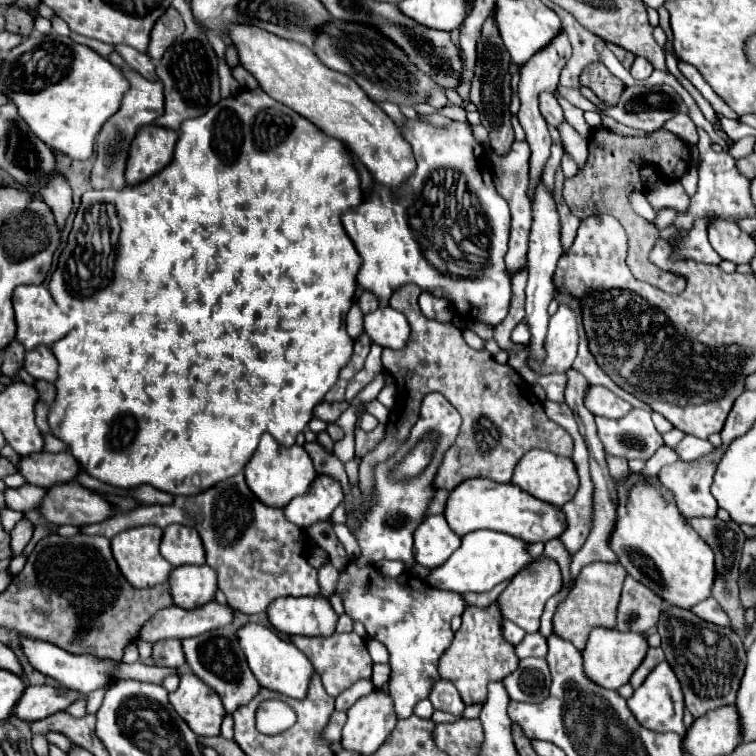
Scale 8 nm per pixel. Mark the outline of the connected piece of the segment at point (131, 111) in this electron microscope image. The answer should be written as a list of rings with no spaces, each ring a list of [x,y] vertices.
[[[122,68],[122,72],[128,76],[130,80],[130,90],[126,92],[120,110],[102,126],[100,134],[98,134],[98,152],[96,152],[96,162],[92,166],[90,172],[90,184],[94,190],[104,190],[104,188],[114,188],[120,190],[126,186],[126,178],[124,178],[124,170],[126,170],[126,160],[128,160],[128,152],[130,152],[130,144],[136,136],[136,132],[142,126],[152,124],[156,118],[160,118],[164,114],[164,94],[162,94],[162,82],[148,82],[142,80],[142,76],[138,76],[136,72],[132,72],[130,68]]]

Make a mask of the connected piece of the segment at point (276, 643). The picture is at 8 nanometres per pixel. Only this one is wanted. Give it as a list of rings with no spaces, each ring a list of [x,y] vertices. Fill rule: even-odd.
[[[246,624],[238,630],[238,640],[242,644],[242,650],[246,652],[250,670],[254,672],[256,680],[274,692],[280,692],[284,696],[296,698],[296,700],[304,700],[310,680],[314,676],[314,666],[312,662],[290,642],[280,640],[272,630],[268,630],[266,626],[260,624]]]

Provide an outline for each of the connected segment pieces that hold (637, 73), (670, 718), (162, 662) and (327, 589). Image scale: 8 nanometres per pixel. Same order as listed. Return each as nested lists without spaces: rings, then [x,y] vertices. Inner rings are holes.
[[[634,58],[634,64],[630,68],[630,74],[636,78],[636,80],[646,80],[650,74],[652,74],[652,64],[646,60],[646,58]]]
[[[660,662],[644,680],[644,684],[634,690],[634,694],[628,698],[628,708],[636,716],[636,720],[654,732],[676,732],[680,738],[686,736],[686,726],[682,722],[684,716],[684,700],[682,700],[682,690],[678,684],[678,678],[674,676],[670,664]]]
[[[162,640],[154,644],[152,658],[156,666],[168,666],[168,668],[180,668],[184,664],[184,652],[180,640]]]
[[[326,562],[318,568],[318,576],[320,576],[320,588],[322,588],[322,596],[332,596],[334,588],[336,588],[336,580],[338,580],[338,570],[332,566],[332,562]]]

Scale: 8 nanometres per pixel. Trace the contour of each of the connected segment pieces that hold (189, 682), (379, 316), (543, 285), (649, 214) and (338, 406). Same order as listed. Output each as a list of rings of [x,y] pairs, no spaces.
[[[192,672],[180,674],[180,686],[176,692],[168,694],[170,704],[178,712],[178,716],[190,726],[190,730],[198,736],[218,736],[220,724],[224,720],[222,702],[218,694],[202,684],[198,676]]]
[[[378,308],[364,316],[364,330],[374,344],[382,348],[404,348],[410,336],[410,324],[402,312],[394,308]]]
[[[540,180],[532,196],[532,226],[530,226],[530,250],[528,250],[528,284],[526,284],[526,322],[532,330],[530,356],[542,358],[542,340],[546,338],[548,326],[548,304],[554,298],[554,270],[558,258],[564,254],[560,242],[560,216],[554,204],[552,194]]]
[[[632,192],[629,198],[634,211],[649,222],[654,223],[656,212],[647,201],[645,194],[642,192]]]
[[[322,402],[316,406],[314,416],[324,422],[336,422],[344,410],[346,410],[346,402],[332,402],[332,404]]]

